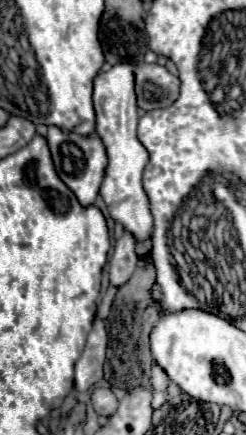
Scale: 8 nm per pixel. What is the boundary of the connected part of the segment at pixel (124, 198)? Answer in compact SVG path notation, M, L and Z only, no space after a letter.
M117 63L109 71L99 71L93 87L93 107L97 115L97 135L103 139L109 165L105 171L105 179L101 183L101 195L109 207L109 213L115 221L123 223L127 231L137 237L137 253L145 255L151 249L151 233L153 233L153 217L149 211L149 199L141 185L143 169L149 161L147 149L137 139L137 97L135 97L135 65Z

